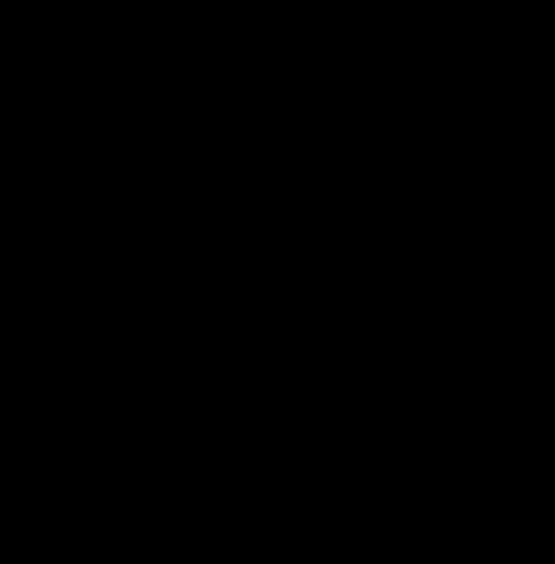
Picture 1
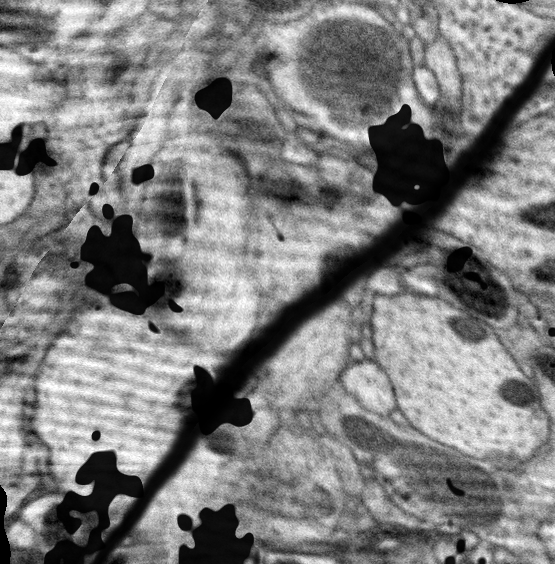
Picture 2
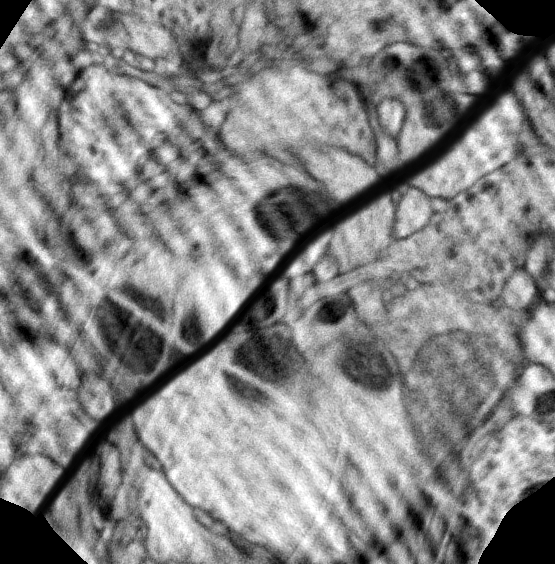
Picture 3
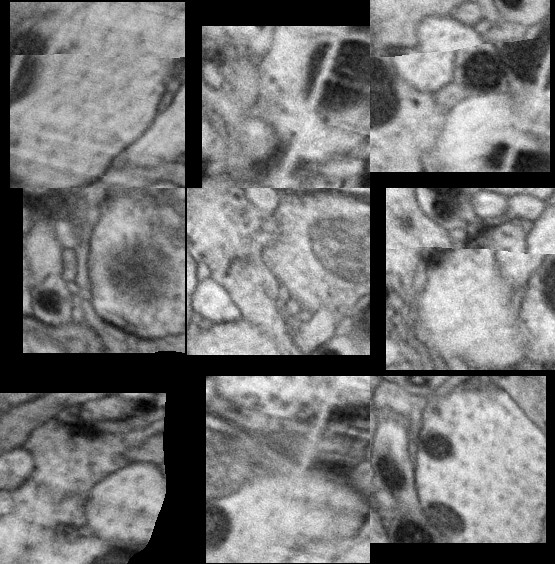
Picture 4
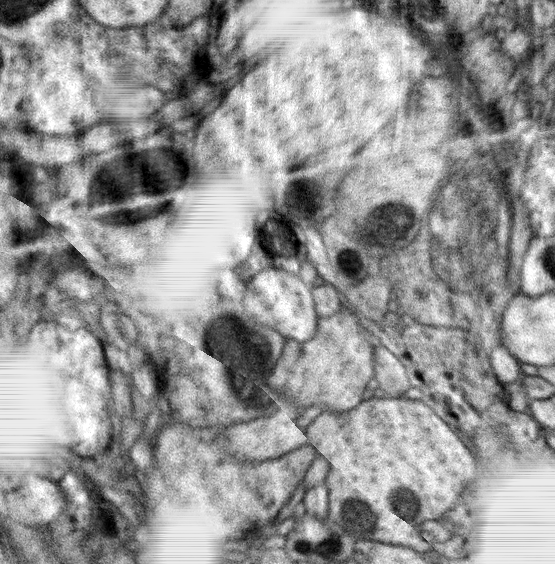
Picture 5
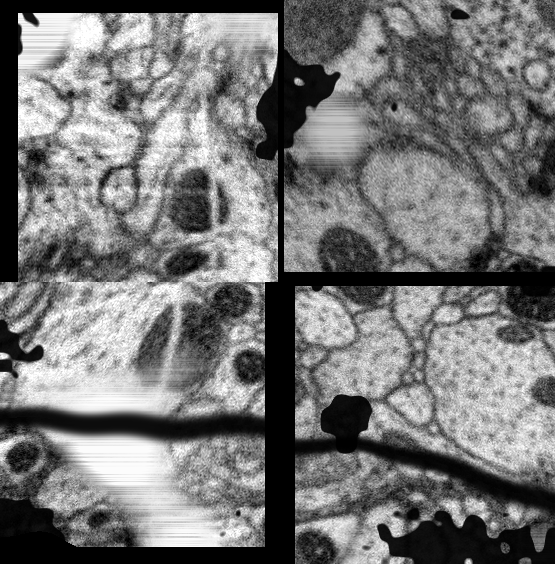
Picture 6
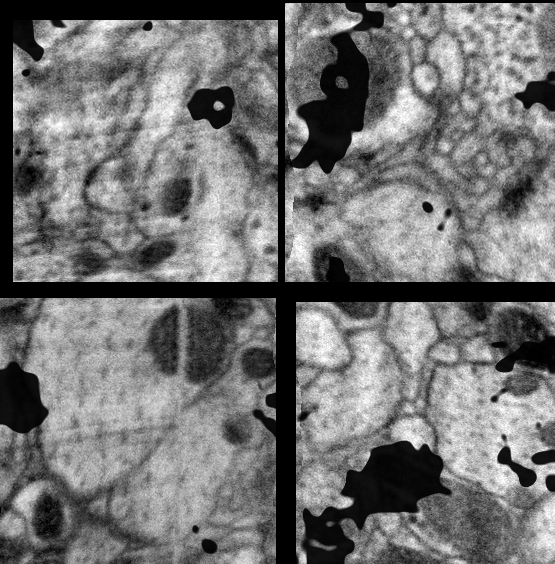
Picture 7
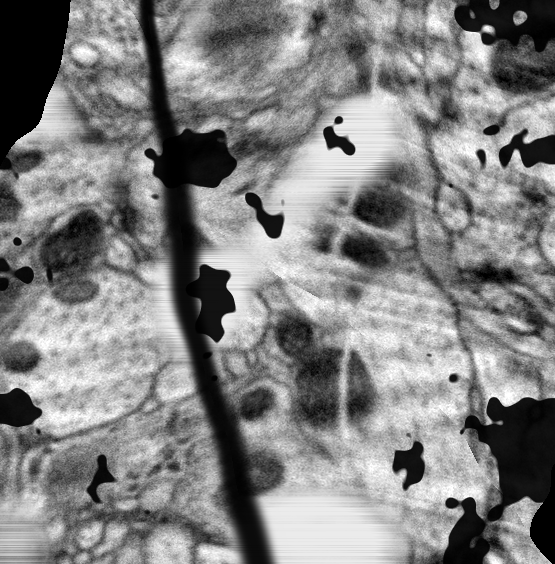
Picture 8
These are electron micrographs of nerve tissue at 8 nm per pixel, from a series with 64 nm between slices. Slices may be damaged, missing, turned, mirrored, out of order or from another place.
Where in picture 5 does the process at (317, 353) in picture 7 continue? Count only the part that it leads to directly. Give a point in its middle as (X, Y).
(279, 299)

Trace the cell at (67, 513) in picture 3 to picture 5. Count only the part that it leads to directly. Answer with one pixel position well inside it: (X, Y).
(186, 0)

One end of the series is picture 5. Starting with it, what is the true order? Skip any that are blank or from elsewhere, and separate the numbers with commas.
5, 3, 4, 8, 6, 2, 7

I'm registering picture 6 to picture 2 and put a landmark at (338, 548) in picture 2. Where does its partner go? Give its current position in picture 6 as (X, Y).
(360, 505)

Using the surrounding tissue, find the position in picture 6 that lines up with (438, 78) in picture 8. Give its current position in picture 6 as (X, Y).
(130, 81)

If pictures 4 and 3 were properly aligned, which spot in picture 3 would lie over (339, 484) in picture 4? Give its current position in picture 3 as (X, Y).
(404, 523)

